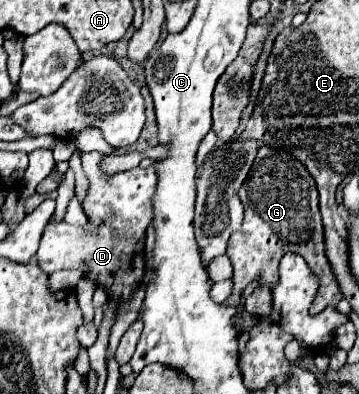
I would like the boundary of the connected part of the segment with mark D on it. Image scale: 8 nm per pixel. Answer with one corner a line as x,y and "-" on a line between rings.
99,151
81,155
81,165
89,179
89,189
83,199
87,223
77,227
69,225
67,221
49,221
39,243
37,263
45,273
83,269
83,279
93,281
107,293
117,321
121,309
133,301
145,273
145,231
153,217
153,195
157,191
159,161
153,161
147,169
135,167
107,175
101,169
103,157
105,155

